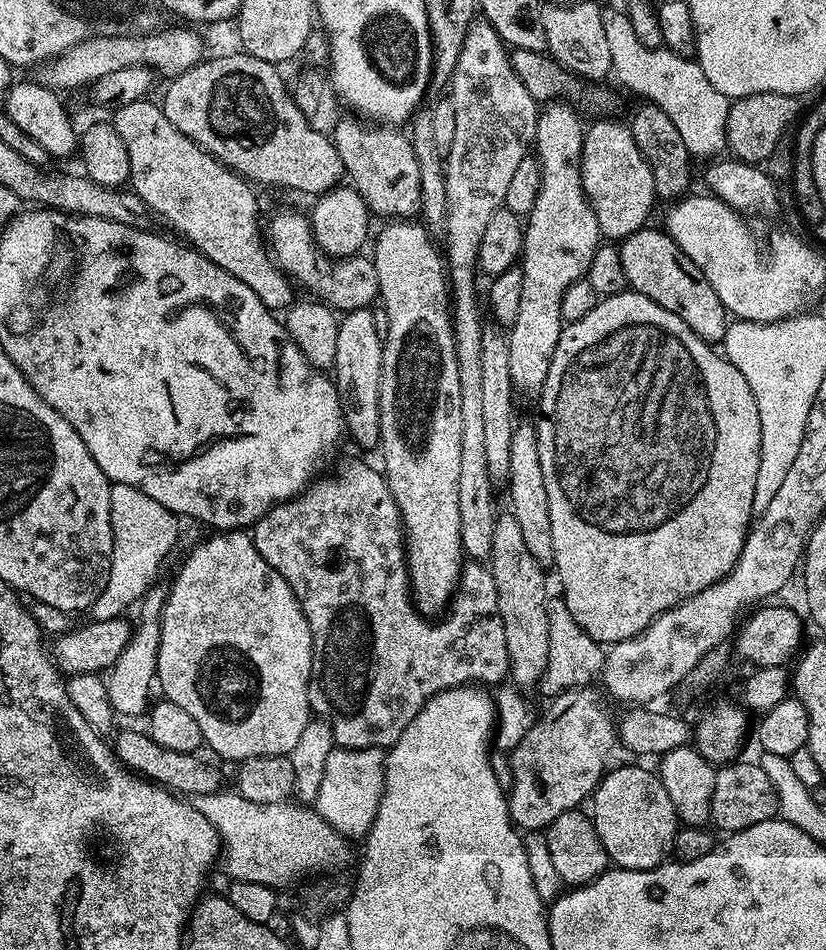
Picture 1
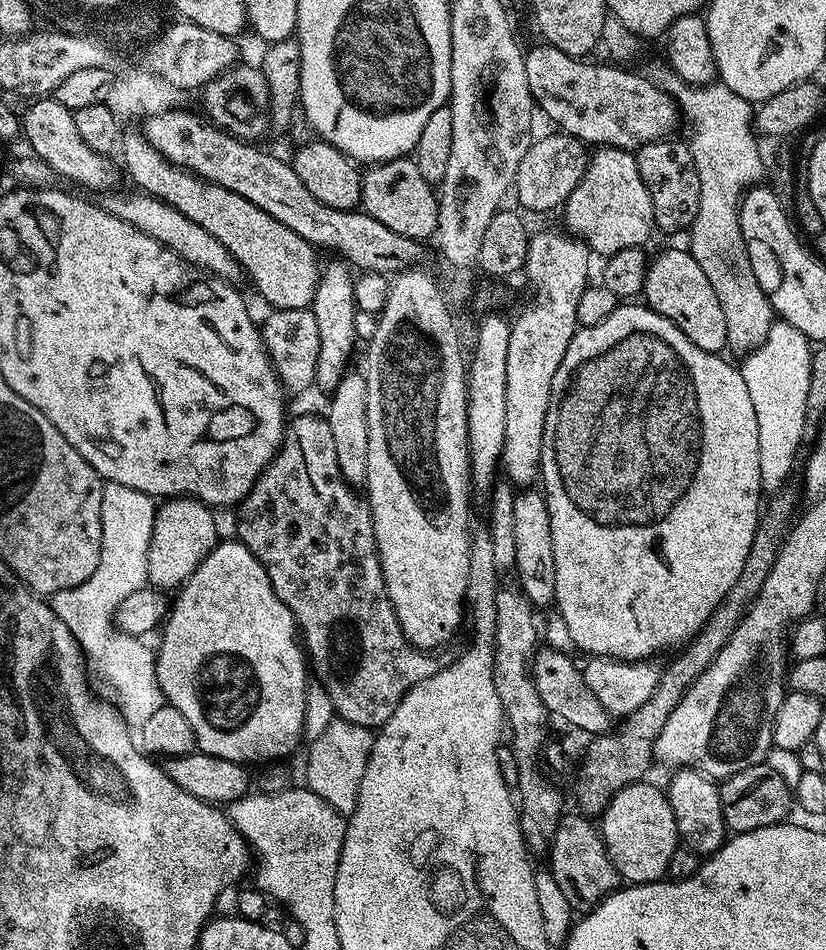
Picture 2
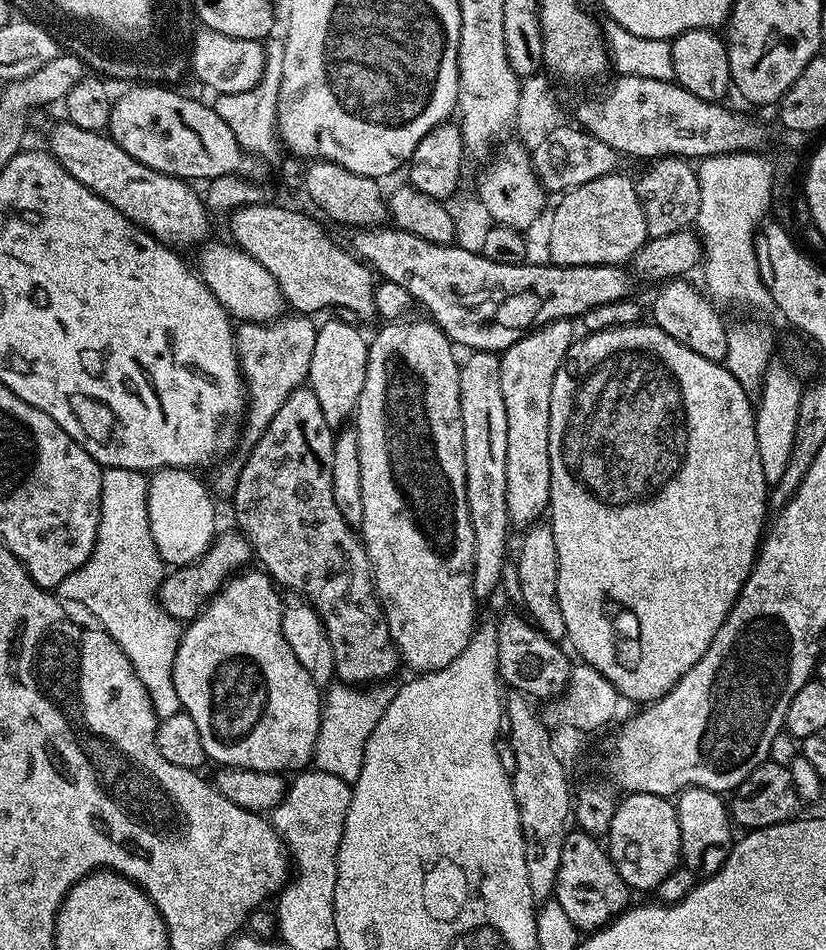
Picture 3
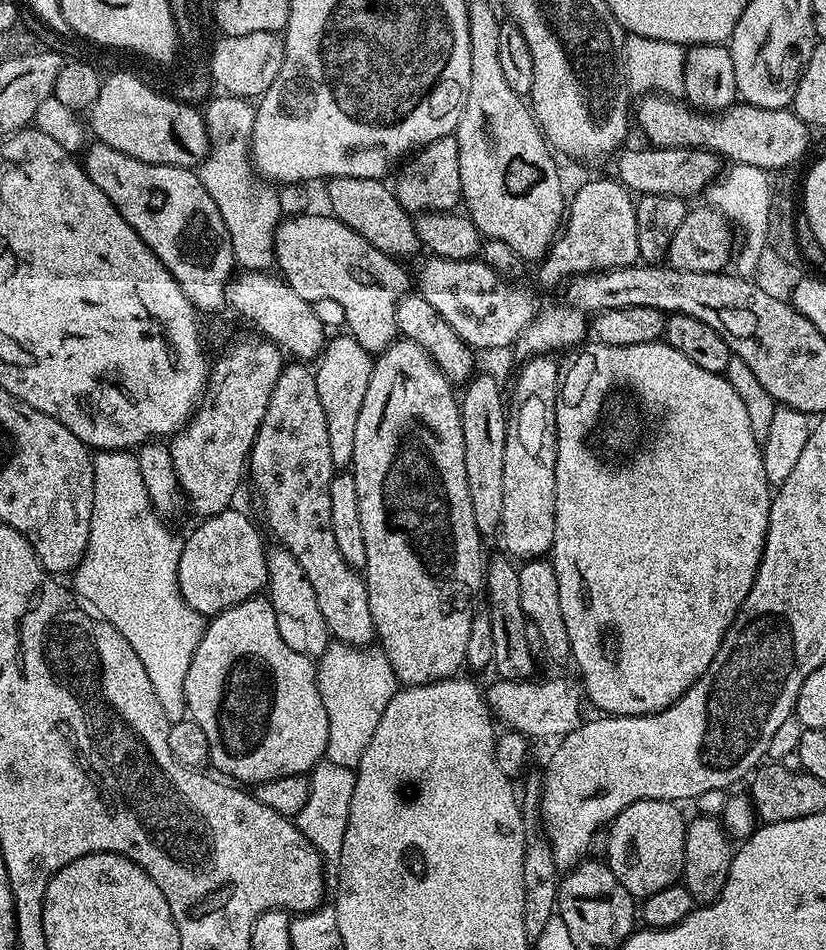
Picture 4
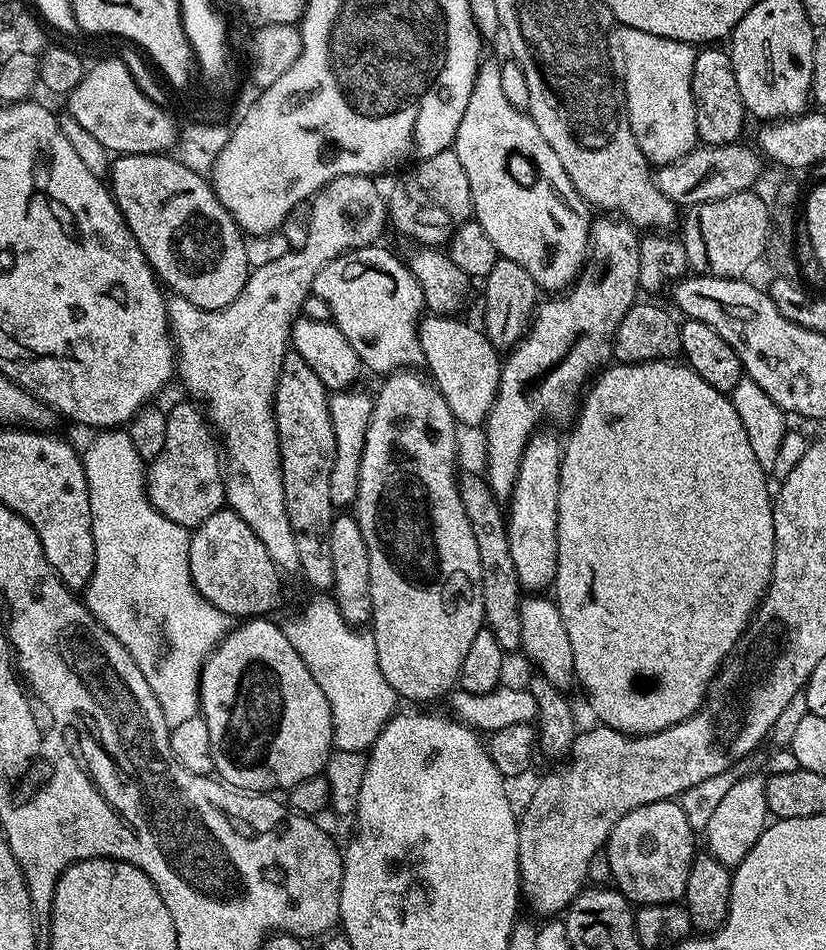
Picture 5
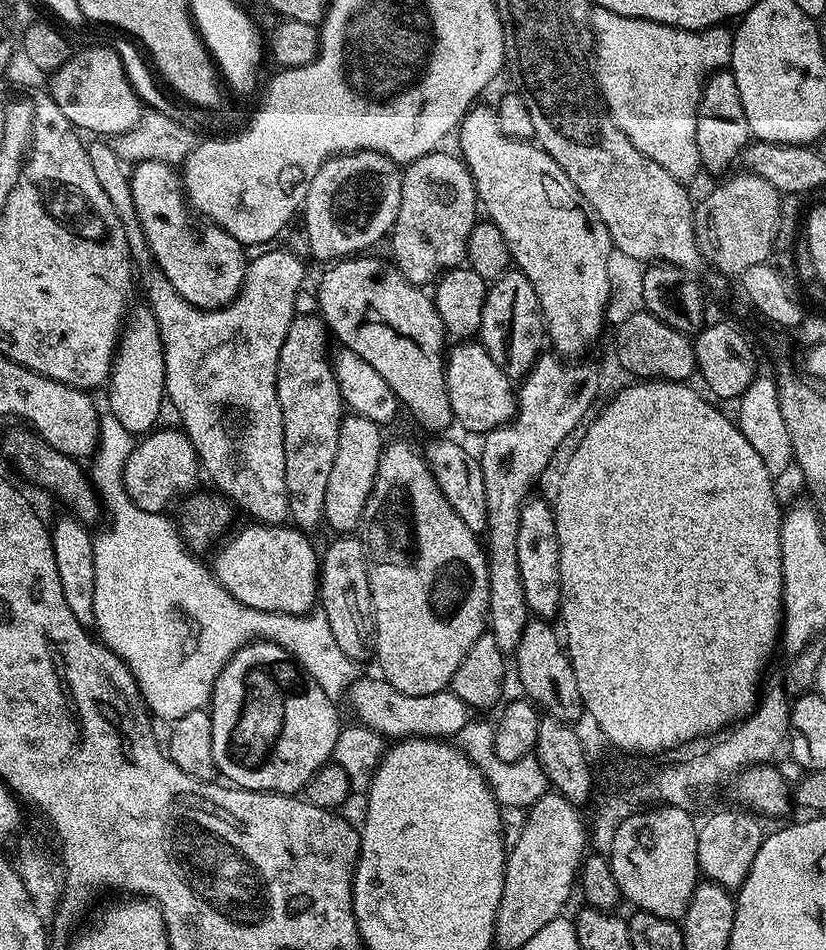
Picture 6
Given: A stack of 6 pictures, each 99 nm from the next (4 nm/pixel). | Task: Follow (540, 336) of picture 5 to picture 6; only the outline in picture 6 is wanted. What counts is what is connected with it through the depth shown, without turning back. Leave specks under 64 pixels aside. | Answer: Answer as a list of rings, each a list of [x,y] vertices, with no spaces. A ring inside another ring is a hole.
[[[542,354],[536,359],[535,366],[530,369],[527,376],[524,377],[522,383],[518,388],[518,395],[516,397],[516,414],[508,423],[495,428],[493,432],[487,433],[483,437],[484,445],[481,446],[480,452],[478,451],[478,459],[482,466],[482,478],[486,481],[486,522],[488,523],[488,531],[486,533],[486,555],[488,557],[488,623],[487,627],[490,629],[494,642],[498,642],[498,646],[505,654],[515,653],[516,648],[520,644],[522,638],[522,630],[528,625],[530,613],[526,606],[526,594],[522,594],[522,574],[518,572],[518,526],[520,525],[520,511],[522,506],[533,495],[532,487],[536,484],[536,479],[543,474],[548,468],[548,463],[552,460],[552,455],[556,452],[556,447],[575,430],[579,429],[585,423],[584,415],[588,411],[593,411],[592,403],[596,400],[596,395],[600,392],[600,372],[592,364],[580,364],[584,362],[565,362],[559,355]]]

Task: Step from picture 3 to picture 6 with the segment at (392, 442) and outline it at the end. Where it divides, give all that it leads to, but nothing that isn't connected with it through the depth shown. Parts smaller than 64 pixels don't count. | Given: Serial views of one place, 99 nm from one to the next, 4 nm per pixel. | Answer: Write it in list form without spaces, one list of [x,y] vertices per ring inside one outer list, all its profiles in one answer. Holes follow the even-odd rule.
[[[396,440],[385,443],[384,454],[380,457],[378,474],[372,487],[372,496],[366,502],[363,523],[368,524],[368,536],[366,535],[366,551],[368,554],[368,581],[370,582],[370,598],[372,599],[372,611],[374,613],[374,635],[376,637],[376,647],[374,649],[375,659],[380,659],[380,668],[383,679],[387,680],[394,690],[402,690],[402,694],[434,694],[435,692],[445,691],[451,685],[454,678],[454,670],[462,666],[462,658],[470,654],[470,646],[478,642],[480,635],[486,631],[488,623],[488,557],[485,549],[478,541],[477,533],[462,522],[462,518],[446,502],[434,474],[428,468],[428,461],[425,460],[423,453],[414,448],[408,440]]]

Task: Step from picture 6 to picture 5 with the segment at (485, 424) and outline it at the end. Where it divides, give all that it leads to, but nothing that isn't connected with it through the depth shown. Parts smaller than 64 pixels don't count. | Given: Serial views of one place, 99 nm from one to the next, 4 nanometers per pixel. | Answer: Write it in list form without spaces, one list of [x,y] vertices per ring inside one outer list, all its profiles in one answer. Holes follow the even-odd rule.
[[[428,314],[420,322],[420,345],[427,375],[446,398],[457,425],[483,425],[496,401],[500,385],[502,356],[479,327],[456,320],[455,315]],[[428,368],[428,369],[427,369]]]

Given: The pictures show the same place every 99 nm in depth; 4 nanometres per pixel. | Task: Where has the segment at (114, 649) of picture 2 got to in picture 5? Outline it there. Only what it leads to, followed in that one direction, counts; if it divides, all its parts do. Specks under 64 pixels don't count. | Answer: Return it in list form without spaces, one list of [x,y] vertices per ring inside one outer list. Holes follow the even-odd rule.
[[[106,428],[97,431],[93,436],[96,437],[89,442],[88,449],[83,449],[82,459],[86,474],[86,486],[90,494],[90,522],[94,534],[94,574],[90,578],[88,587],[83,589],[82,599],[94,614],[96,621],[102,626],[106,626],[106,630],[110,630],[110,634],[114,634],[114,638],[118,638],[118,642],[122,642],[122,646],[126,646],[130,658],[134,658],[134,662],[138,662],[138,670],[142,670],[142,678],[146,678],[146,682],[150,682],[150,690],[154,690],[154,694],[158,698],[158,706],[162,706],[162,718],[166,718],[168,728],[171,729],[174,726],[179,726],[181,722],[187,722],[189,718],[194,718],[200,712],[200,669],[203,668],[208,655],[216,649],[217,644],[228,635],[230,617],[218,606],[206,602],[206,598],[202,598],[202,594],[194,586],[194,582],[190,578],[190,562],[188,561],[190,542],[192,541],[189,529],[178,526],[178,522],[170,522],[170,518],[166,518],[166,514],[159,512],[150,502],[146,487],[146,462],[138,454],[138,450],[134,450],[134,442],[128,431],[120,428]]]

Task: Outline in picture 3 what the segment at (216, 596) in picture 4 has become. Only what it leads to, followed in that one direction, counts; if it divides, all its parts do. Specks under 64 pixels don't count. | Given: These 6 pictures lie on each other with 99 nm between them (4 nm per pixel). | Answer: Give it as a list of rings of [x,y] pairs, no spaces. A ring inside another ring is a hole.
[[[221,531],[213,540],[206,554],[185,568],[169,571],[160,584],[158,599],[161,608],[169,612],[178,622],[191,622],[199,612],[203,612],[208,601],[241,570],[249,567],[248,560],[253,559],[252,548],[248,540],[239,531]]]

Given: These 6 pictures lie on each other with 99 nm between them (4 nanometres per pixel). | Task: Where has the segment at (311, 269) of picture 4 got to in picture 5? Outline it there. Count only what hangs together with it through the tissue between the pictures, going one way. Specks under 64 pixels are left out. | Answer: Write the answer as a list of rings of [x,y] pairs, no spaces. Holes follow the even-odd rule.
[[[380,247],[359,248],[334,258],[314,278],[312,292],[330,306],[331,322],[354,346],[361,365],[367,371],[369,368],[372,372],[391,374],[424,364],[420,345],[424,295],[407,263]]]

